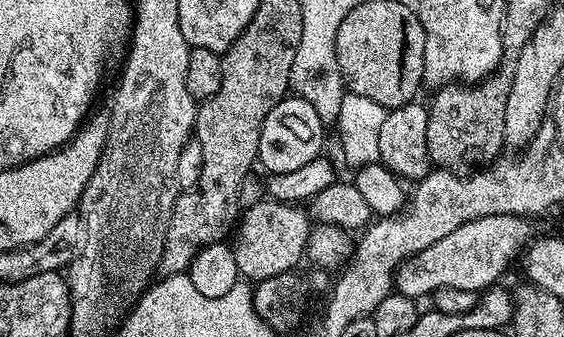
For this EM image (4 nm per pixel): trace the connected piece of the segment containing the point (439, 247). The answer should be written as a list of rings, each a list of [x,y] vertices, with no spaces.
[[[515,214],[480,216],[460,224],[460,228],[440,236],[436,244],[428,244],[420,252],[405,258],[394,272],[392,286],[395,291],[415,300],[432,296],[444,288],[464,288],[475,292],[493,287],[494,282],[530,245],[536,231],[530,227],[529,217],[521,218]]]

